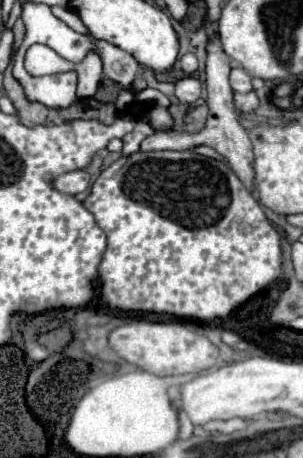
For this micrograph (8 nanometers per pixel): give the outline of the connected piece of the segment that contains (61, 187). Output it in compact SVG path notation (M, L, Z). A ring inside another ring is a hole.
M84 170L66 172L66 174L58 176L58 178L54 178L54 182L52 182L52 186L58 192L64 192L64 194L78 194L78 192L86 190L88 184L90 184L90 176Z

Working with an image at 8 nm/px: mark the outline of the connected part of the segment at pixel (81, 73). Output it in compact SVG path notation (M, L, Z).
M88 54L78 66L74 66L78 72L78 100L94 98L98 82L102 78L102 60L98 54Z

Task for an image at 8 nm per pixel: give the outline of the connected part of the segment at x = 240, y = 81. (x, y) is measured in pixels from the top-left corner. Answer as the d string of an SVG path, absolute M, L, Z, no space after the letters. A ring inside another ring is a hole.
M232 68L230 72L230 86L234 92L250 92L252 90L252 82L246 70L242 68Z

